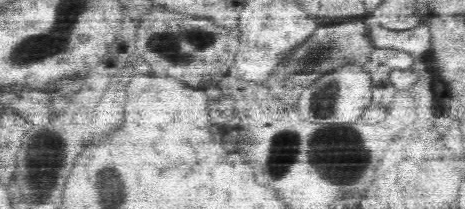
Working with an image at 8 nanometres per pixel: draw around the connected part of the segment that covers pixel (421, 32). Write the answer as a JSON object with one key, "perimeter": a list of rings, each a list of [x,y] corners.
{"perimeter":[[[422,21],[416,27],[406,31],[390,31],[381,27],[372,27],[372,38],[376,48],[386,47],[406,51],[416,61],[420,61],[422,53],[430,47],[430,32],[426,21]]]}

